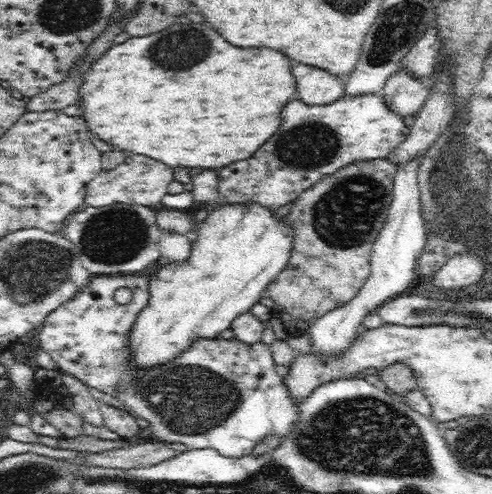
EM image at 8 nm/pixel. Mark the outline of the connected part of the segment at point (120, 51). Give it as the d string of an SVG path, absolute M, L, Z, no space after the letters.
M193 21L190 24L176 22L172 26L154 34L134 38L130 37L123 43L110 46L82 74L80 98L78 98L76 105L81 105L84 109L85 113L82 118L86 120L87 126L90 128L94 137L106 143L112 142L114 144L116 142L116 144L120 144L120 150L150 156L154 160L164 162L170 168L174 168L174 166L186 166L186 168L222 168L222 166L228 166L230 162L236 162L236 160L242 160L242 158L250 158L280 128L280 124L282 124L280 112L286 106L286 102L292 100L292 96L296 96L296 78L292 76L290 62L288 62L288 58L282 52L270 50L270 48L238 48L238 46L232 46L208 22L198 24L198 22Z

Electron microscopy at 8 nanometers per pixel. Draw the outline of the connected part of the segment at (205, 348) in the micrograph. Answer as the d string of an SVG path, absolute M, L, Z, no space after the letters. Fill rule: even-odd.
M148 270L140 274L98 275L88 286L76 293L67 303L58 306L44 320L39 333L40 346L59 366L63 374L70 374L89 387L110 394L124 403L127 410L137 418L149 422L156 440L181 442L189 449L216 449L228 458L248 456L253 448L266 437L276 435L280 440L292 432L299 419L299 405L293 401L288 387L276 370L270 346L262 341L246 344L236 337L231 339L200 339L194 341L177 359L163 365L145 369L134 369L130 363L130 330L136 316L150 300ZM118 288L133 292L131 302L119 304L114 299Z

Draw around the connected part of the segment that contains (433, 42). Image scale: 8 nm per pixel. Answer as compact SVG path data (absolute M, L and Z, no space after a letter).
M430 25L422 38L412 46L409 53L400 60L400 69L408 71L419 79L427 80L434 72L436 54L440 48L440 37L436 26Z

